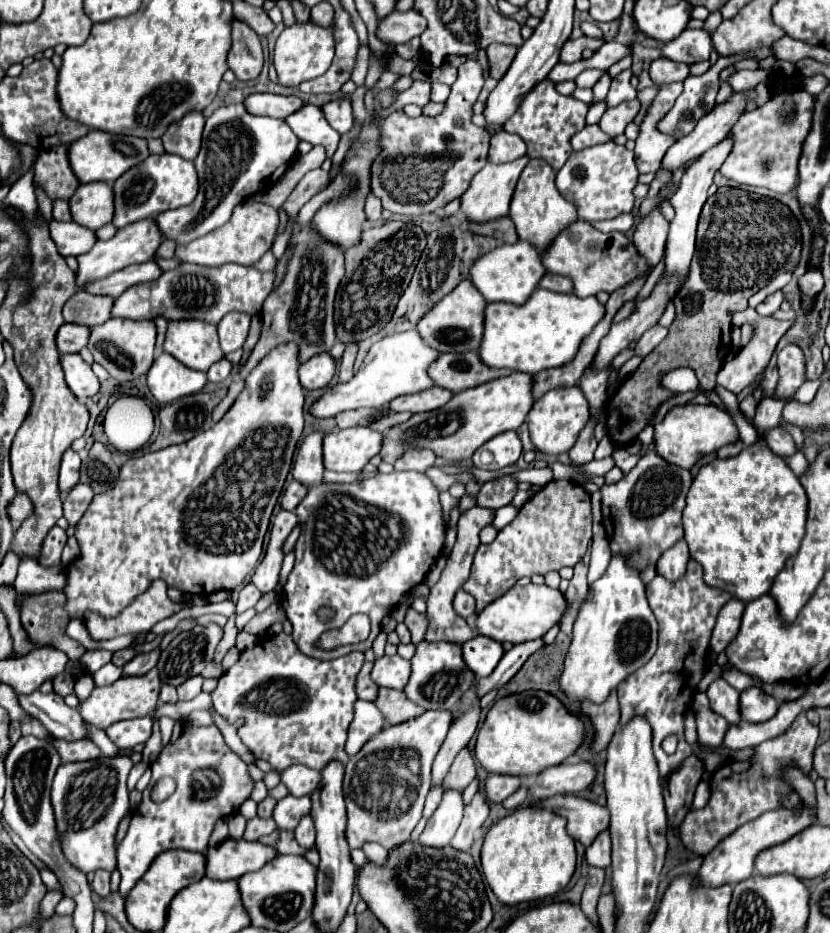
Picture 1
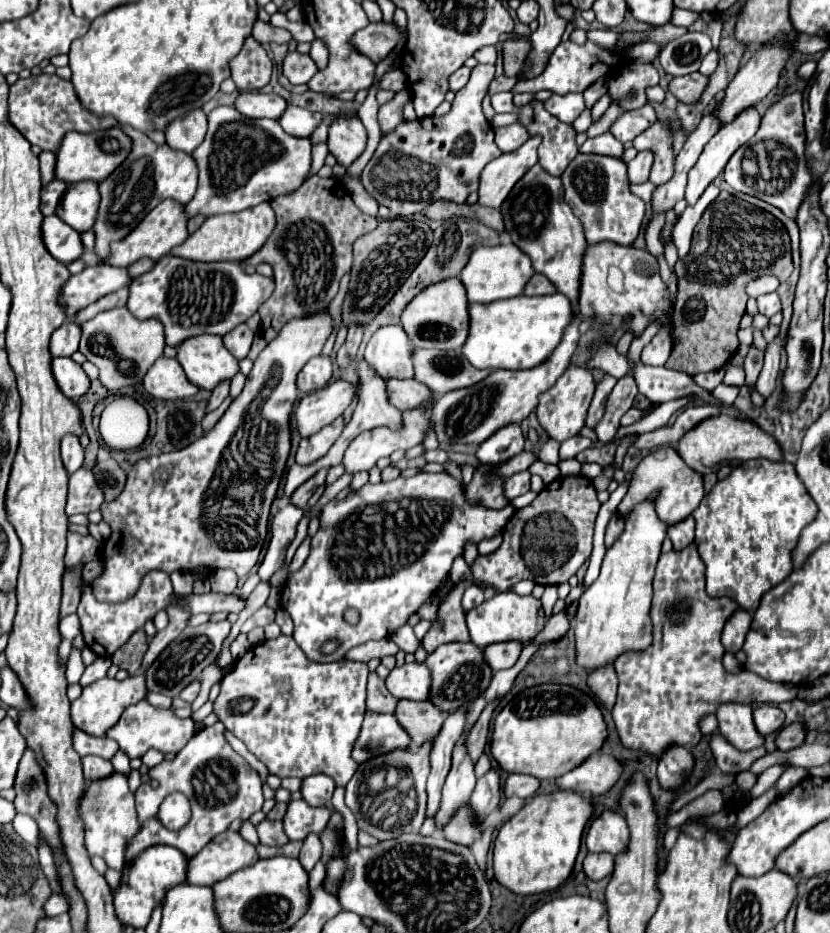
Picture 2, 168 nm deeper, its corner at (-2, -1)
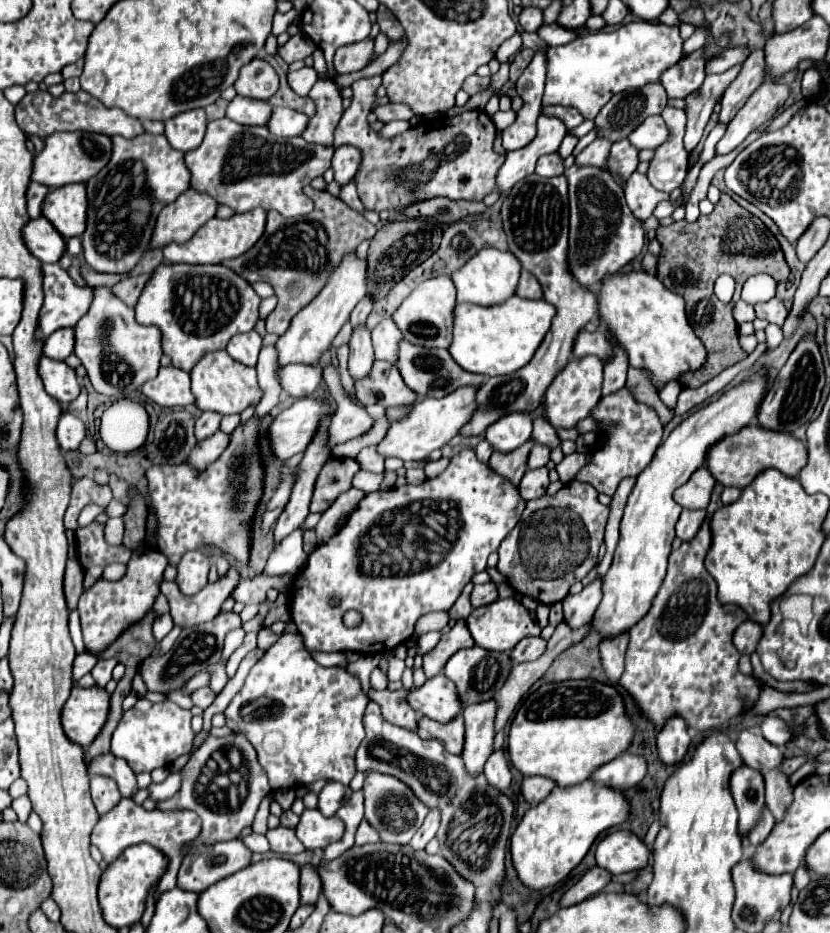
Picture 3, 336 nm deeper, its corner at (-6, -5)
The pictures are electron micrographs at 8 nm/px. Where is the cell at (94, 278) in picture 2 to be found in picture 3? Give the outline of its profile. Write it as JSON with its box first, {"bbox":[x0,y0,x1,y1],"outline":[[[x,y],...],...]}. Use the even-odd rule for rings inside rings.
{"bbox":[37,263,93,341],"outline":[[[41,263],[41,273],[43,273],[43,293],[45,293],[45,303],[41,307],[39,313],[39,321],[37,321],[37,341],[43,341],[45,337],[49,337],[53,331],[63,329],[63,327],[75,327],[77,321],[81,319],[81,315],[85,315],[85,311],[89,309],[91,297],[93,297],[93,289],[83,285],[77,287],[73,283],[73,279],[67,275],[65,269],[61,269],[57,263],[49,265],[49,263]]]}

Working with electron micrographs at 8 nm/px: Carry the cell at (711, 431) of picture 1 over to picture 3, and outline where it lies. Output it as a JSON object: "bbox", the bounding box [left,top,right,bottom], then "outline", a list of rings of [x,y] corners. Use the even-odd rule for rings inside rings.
{"bbox":[705,425,807,489],"outline":[[[749,425],[741,429],[741,433],[731,435],[729,439],[713,447],[713,451],[709,451],[709,463],[705,465],[721,485],[745,489],[765,469],[779,469],[787,477],[797,477],[799,471],[807,465],[807,447],[793,435],[775,433],[759,425]]]}

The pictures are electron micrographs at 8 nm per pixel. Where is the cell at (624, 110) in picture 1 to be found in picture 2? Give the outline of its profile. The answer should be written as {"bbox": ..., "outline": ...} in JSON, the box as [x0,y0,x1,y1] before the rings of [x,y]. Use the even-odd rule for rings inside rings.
{"bbox":[609,103,657,143],"outline":[[[647,103],[641,109],[625,111],[623,115],[619,115],[609,131],[615,135],[615,139],[619,139],[621,143],[627,143],[627,141],[633,141],[641,131],[645,131],[645,127],[653,125],[655,121],[657,121],[655,111]]]}

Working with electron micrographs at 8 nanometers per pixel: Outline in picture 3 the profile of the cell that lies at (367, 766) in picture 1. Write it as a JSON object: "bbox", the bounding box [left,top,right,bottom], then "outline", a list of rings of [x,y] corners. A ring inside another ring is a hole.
{"bbox":[363,773,429,845],"outline":[[[369,773],[363,789],[365,789],[365,819],[369,821],[371,827],[375,827],[381,841],[407,845],[413,833],[423,825],[423,819],[427,817],[429,809],[417,803],[417,797],[409,791],[409,787],[405,787],[405,783],[401,783],[399,779],[393,779],[391,775]]]}

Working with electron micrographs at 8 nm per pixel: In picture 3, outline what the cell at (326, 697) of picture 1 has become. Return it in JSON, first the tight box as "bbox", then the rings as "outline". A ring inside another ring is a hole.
{"bbox":[225,633,369,789],"outline":[[[287,633],[275,645],[271,645],[267,653],[251,667],[245,685],[227,705],[225,717],[227,727],[233,733],[243,733],[249,743],[253,743],[259,755],[259,763],[269,777],[271,789],[295,789],[301,785],[311,785],[317,779],[329,779],[349,785],[357,771],[355,751],[365,739],[363,713],[367,703],[369,697],[365,697],[365,693],[361,691],[359,679],[355,675],[349,675],[347,669],[339,667],[321,667],[305,649],[301,635]]]}

